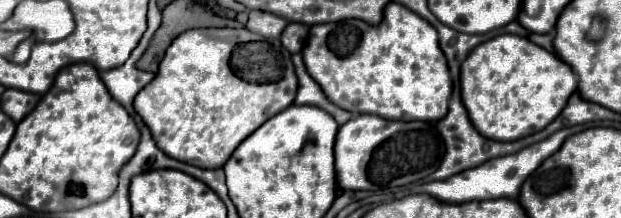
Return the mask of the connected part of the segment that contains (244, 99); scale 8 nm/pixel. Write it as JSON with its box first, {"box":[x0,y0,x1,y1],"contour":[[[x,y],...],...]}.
{"box":[133,27,297,169],"contour":[[[245,27],[241,29],[191,29],[191,31],[181,33],[169,45],[163,61],[159,63],[159,71],[155,79],[145,89],[141,89],[141,93],[137,93],[133,101],[135,113],[151,129],[153,139],[157,141],[157,147],[163,153],[201,169],[223,167],[225,161],[233,155],[233,151],[239,147],[243,139],[247,139],[267,119],[271,119],[273,115],[277,115],[279,111],[287,109],[293,103],[293,97],[297,93],[297,77],[295,77],[293,63],[289,61],[287,51],[283,51],[285,73],[279,81],[273,81],[275,87],[259,87],[263,83],[249,83],[233,73],[233,69],[229,67],[231,53],[237,45],[249,43],[249,41],[263,41],[263,37],[247,31]]]}

